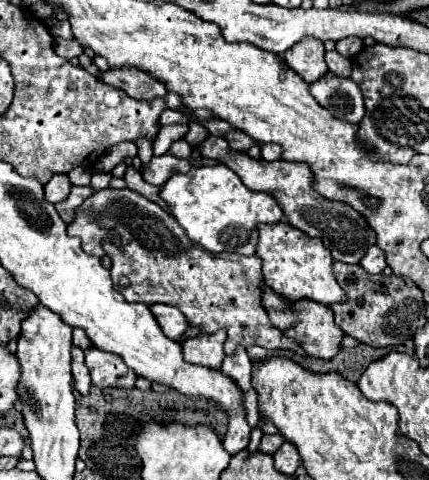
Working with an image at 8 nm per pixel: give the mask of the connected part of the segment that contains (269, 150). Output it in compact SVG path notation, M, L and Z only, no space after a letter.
M265 143L263 147L261 147L261 157L265 157L267 161L273 161L273 159L281 159L281 145L277 145L277 143Z

